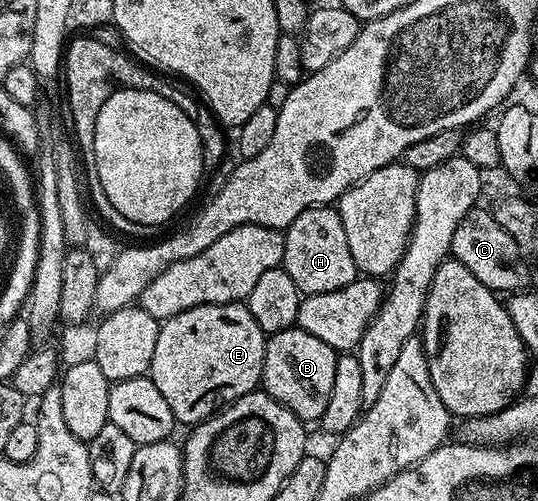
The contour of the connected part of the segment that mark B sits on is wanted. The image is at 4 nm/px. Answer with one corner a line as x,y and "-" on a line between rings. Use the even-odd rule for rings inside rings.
298,327
271,334
264,342
264,362
260,376
263,392
282,403
301,421
319,422
322,411
326,411
330,391
334,391
334,363
337,356
337,350
322,343
318,335
310,335
310,331
302,331

